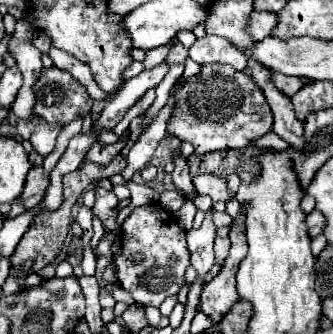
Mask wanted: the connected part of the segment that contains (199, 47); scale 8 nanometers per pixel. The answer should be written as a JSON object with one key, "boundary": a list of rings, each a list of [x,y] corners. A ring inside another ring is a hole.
{"boundary":[[[205,36],[189,48],[189,56],[199,64],[231,64],[237,70],[245,70],[245,54],[237,50],[229,40],[221,36]]]}

